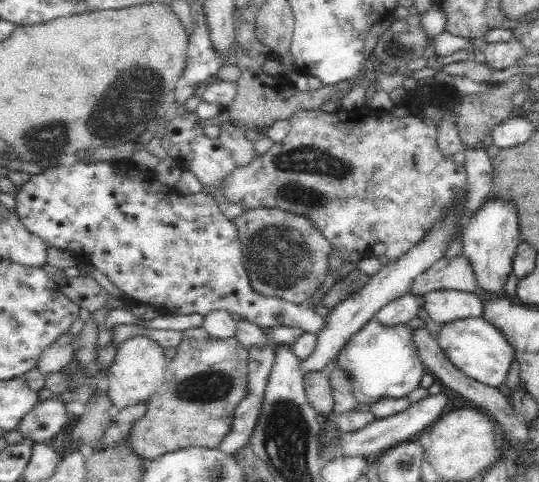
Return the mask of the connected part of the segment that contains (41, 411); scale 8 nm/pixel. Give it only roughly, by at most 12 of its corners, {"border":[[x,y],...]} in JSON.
{"border":[[62,398],[31,409],[16,429],[30,442],[49,442],[67,424]]}

